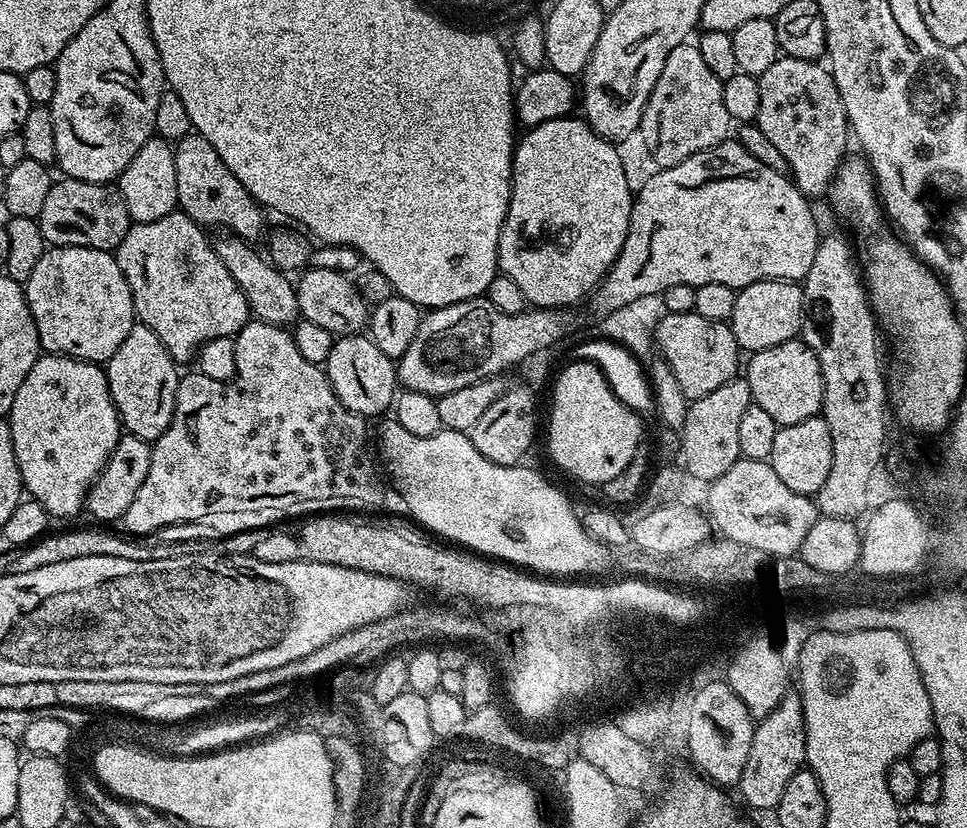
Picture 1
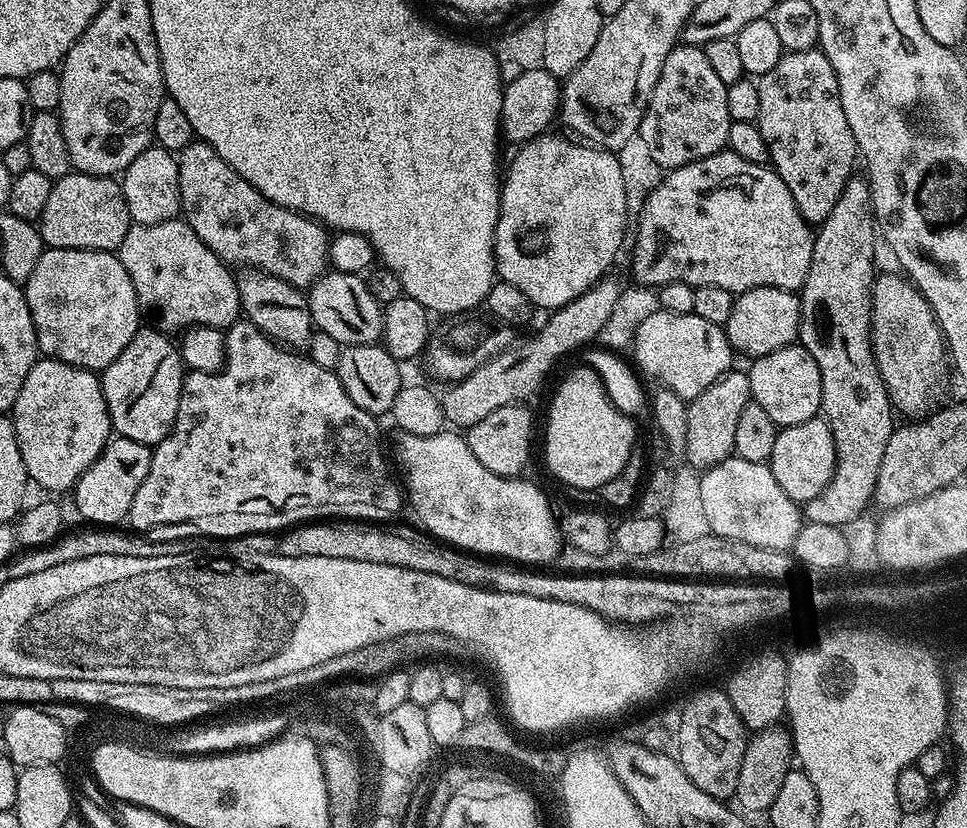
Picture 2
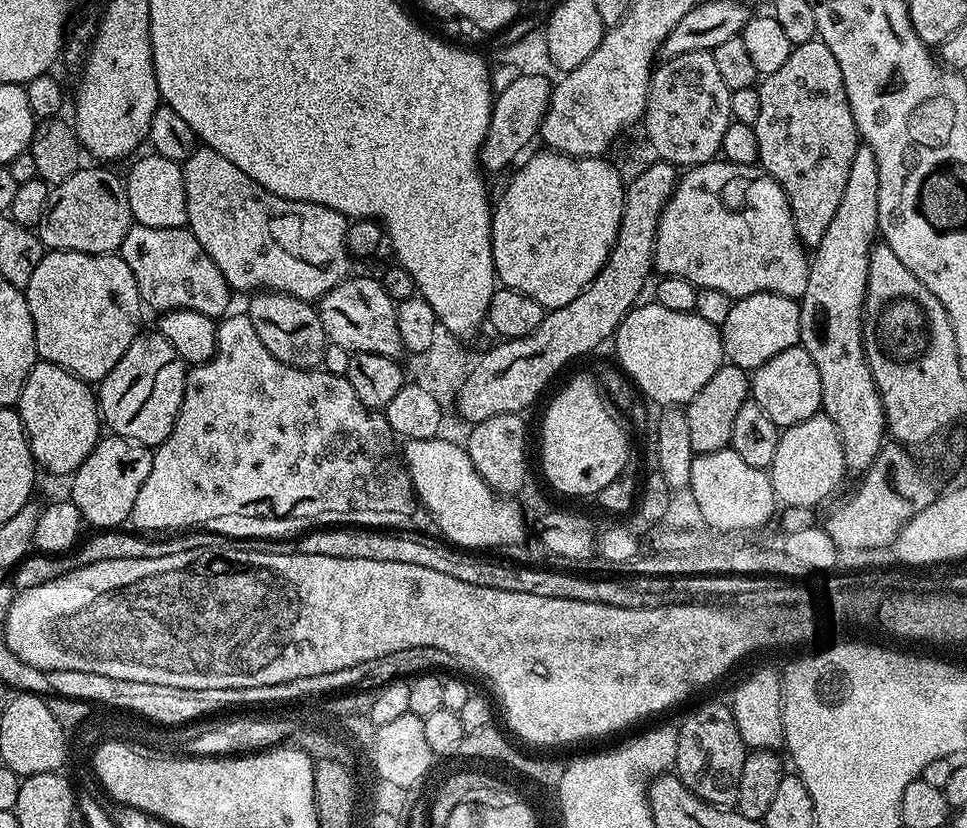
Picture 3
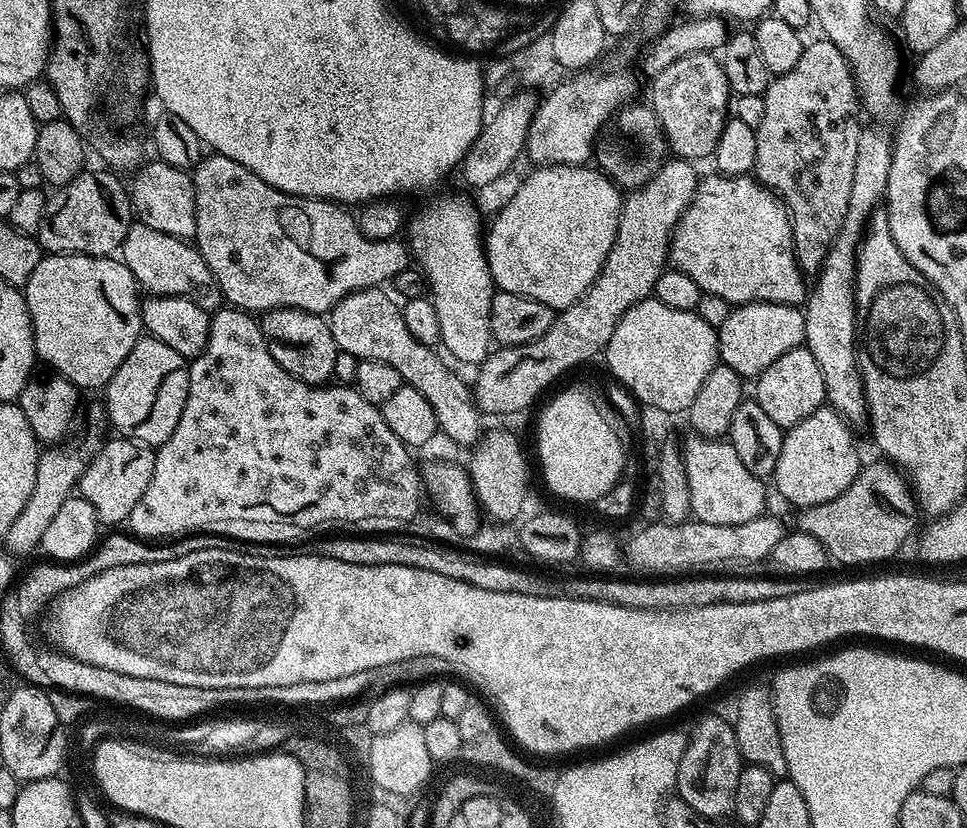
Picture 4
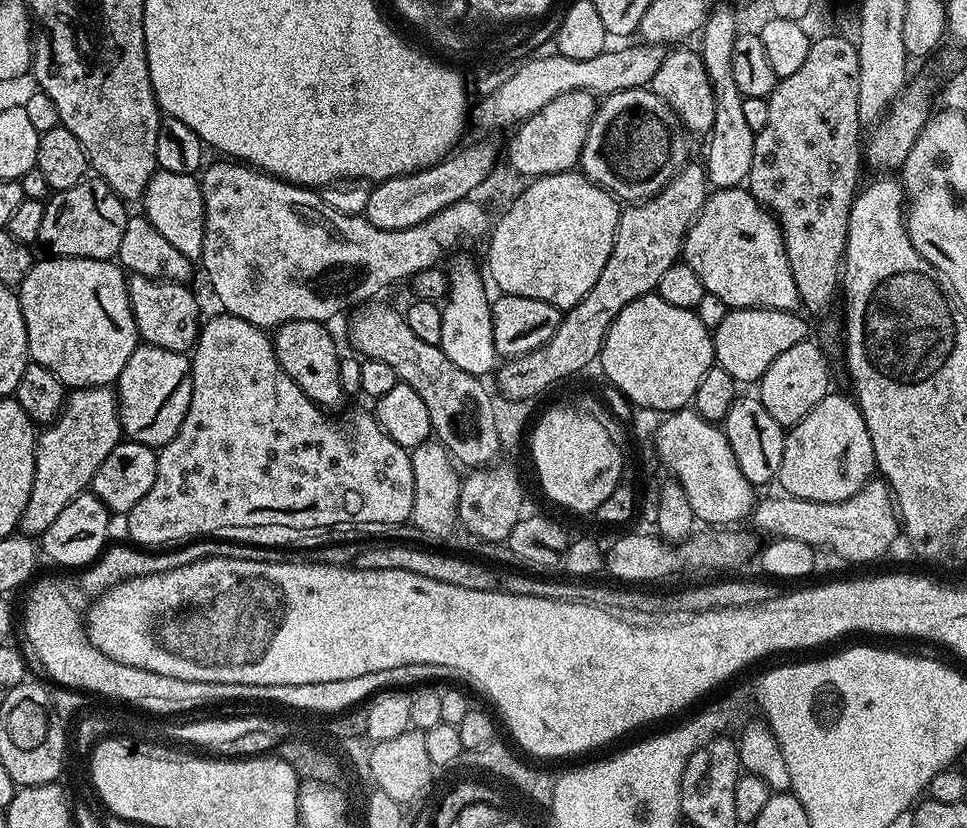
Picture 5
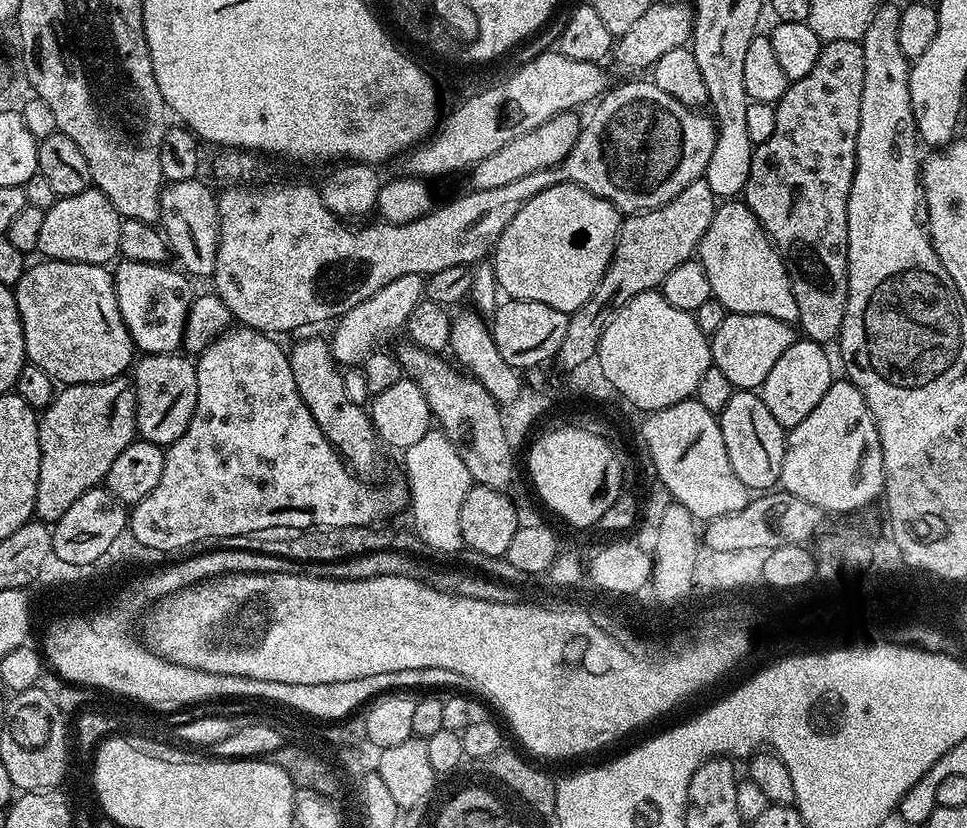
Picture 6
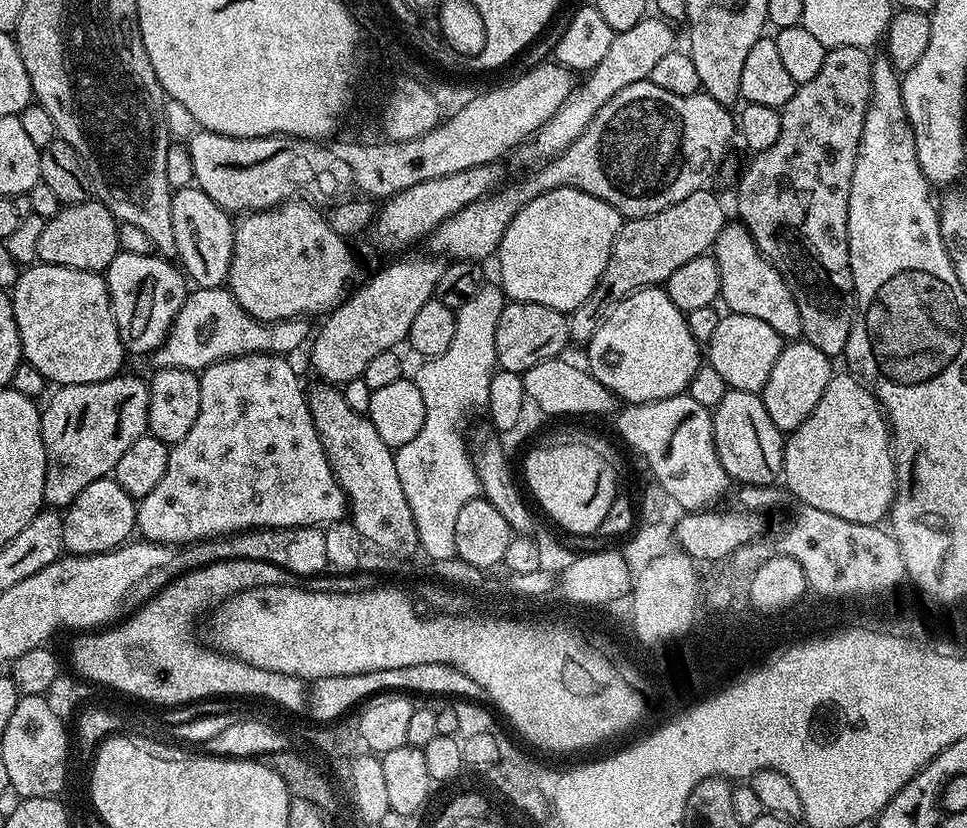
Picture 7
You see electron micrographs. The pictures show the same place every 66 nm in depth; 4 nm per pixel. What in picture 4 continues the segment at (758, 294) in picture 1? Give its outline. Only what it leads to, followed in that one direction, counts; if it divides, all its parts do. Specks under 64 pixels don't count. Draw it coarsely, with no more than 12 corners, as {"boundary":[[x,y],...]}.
{"boundary":[[741,304],[718,330],[718,360],[741,378],[801,347],[795,304]]}

